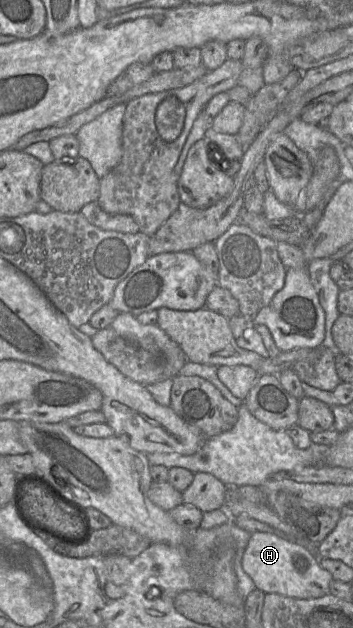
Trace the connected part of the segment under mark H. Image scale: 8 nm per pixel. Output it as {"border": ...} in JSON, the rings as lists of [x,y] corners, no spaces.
{"border":[[[251,533],[242,556],[243,570],[253,580],[256,589],[265,594],[276,593],[296,599],[315,599],[330,593],[332,574],[319,565],[319,558],[306,545],[281,534]]]}

